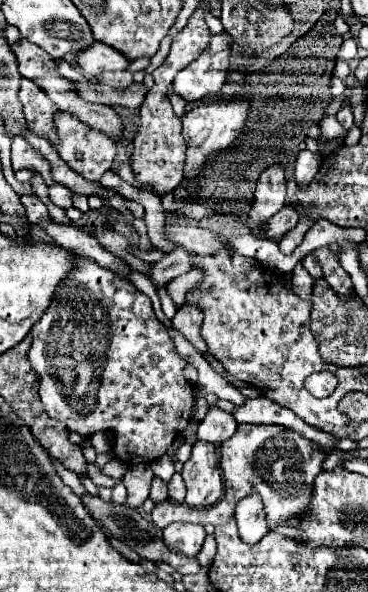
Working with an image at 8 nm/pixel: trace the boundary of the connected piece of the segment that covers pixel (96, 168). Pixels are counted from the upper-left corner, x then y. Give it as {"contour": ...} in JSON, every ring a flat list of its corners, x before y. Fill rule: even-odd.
{"contour":[[57,111,55,117,53,117,53,125,57,129,57,135,59,135,59,143,55,145,55,151,59,153,59,157,77,173,81,175,83,179,87,181,99,181,101,175,111,169,111,163,115,159,115,143,103,133,103,131,97,131,97,129,91,129,89,125,83,125,83,121,71,113,65,113,65,111],[81,151,83,153,83,159,77,159,75,153]]}

